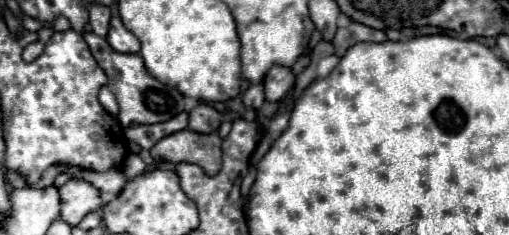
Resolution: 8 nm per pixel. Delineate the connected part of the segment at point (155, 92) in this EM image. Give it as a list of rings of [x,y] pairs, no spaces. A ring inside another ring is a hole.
[[[88,33],[86,41],[88,41],[88,47],[90,47],[92,55],[96,57],[98,65],[104,69],[104,73],[108,77],[108,87],[116,95],[116,101],[120,105],[118,121],[120,121],[122,127],[128,127],[130,123],[160,123],[160,121],[168,121],[170,117],[176,117],[178,113],[184,111],[182,93],[178,93],[174,87],[168,87],[168,85],[160,83],[158,79],[150,77],[146,73],[144,61],[142,61],[142,57],[138,53],[134,53],[134,55],[118,53],[118,51],[114,51],[108,45],[108,41],[104,37],[98,37],[94,33]]]

